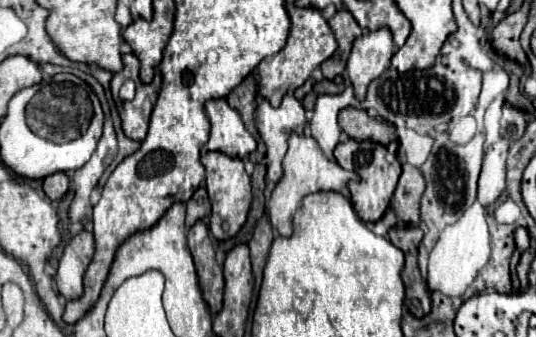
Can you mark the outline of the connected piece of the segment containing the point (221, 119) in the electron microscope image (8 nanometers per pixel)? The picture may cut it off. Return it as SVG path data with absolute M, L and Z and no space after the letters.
M211 99L205 103L205 113L211 121L211 135L205 151L221 151L245 159L255 151L255 139L245 129L241 115L229 107L225 99Z

